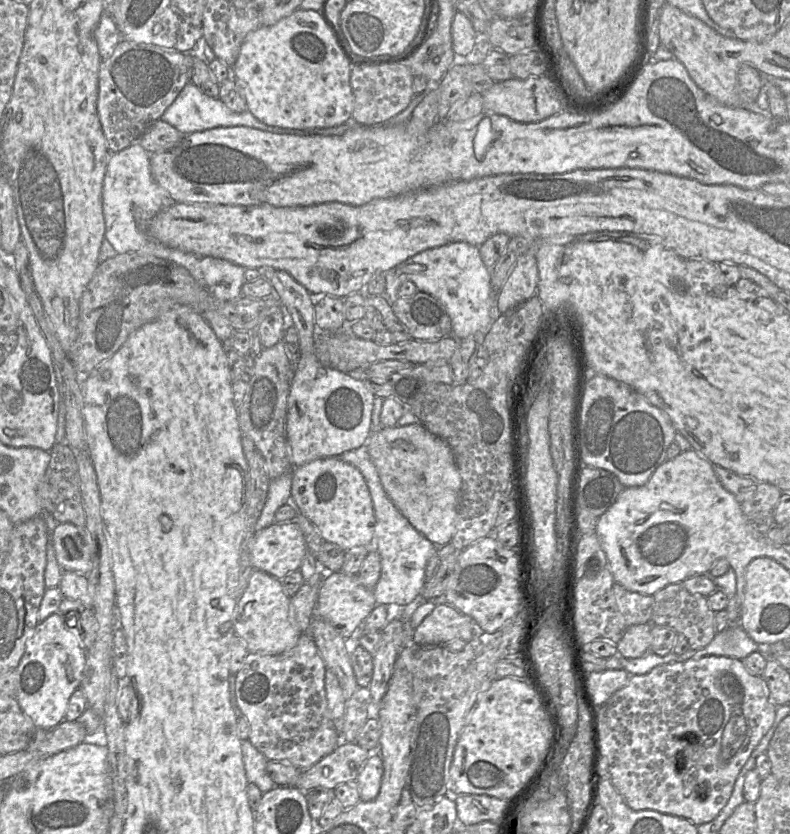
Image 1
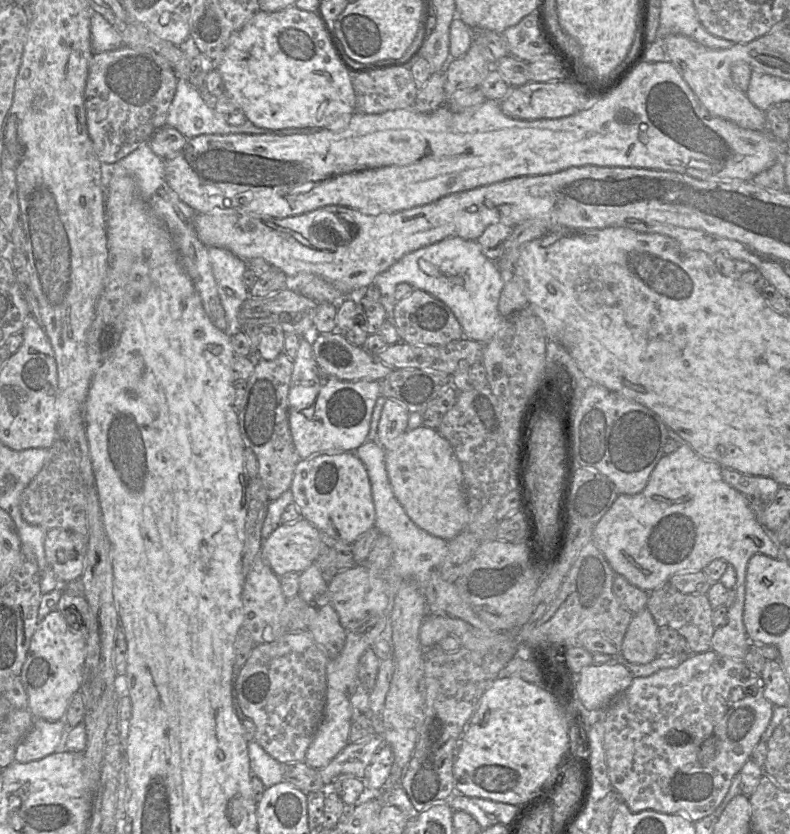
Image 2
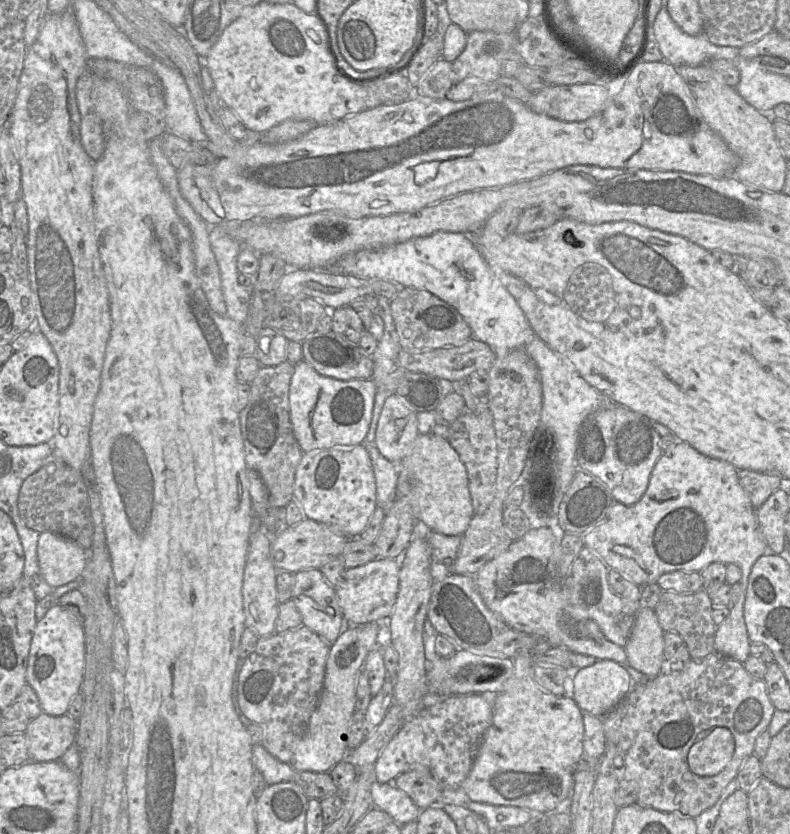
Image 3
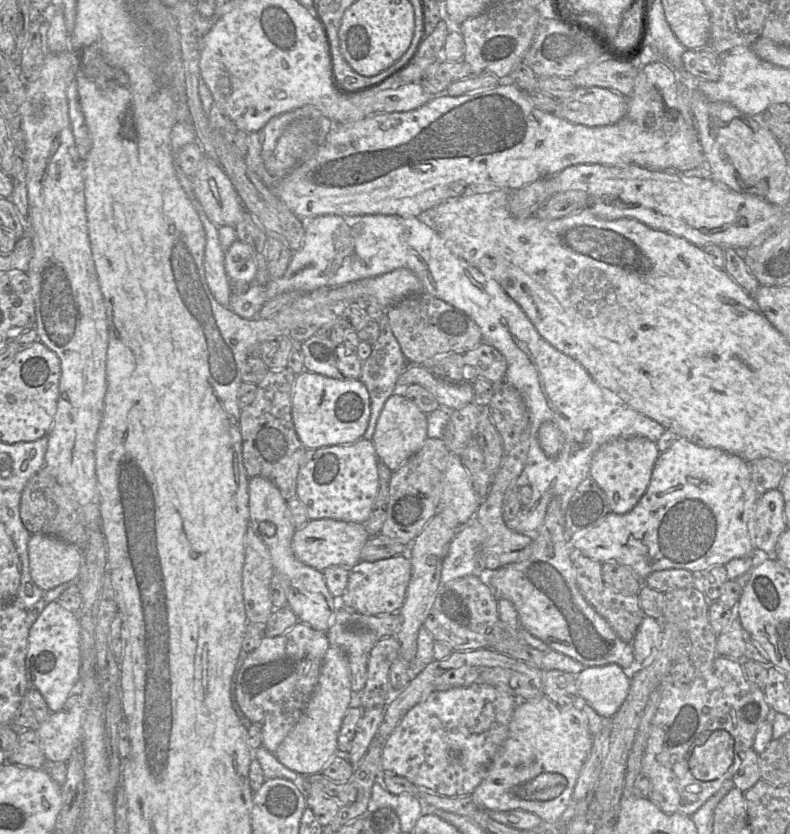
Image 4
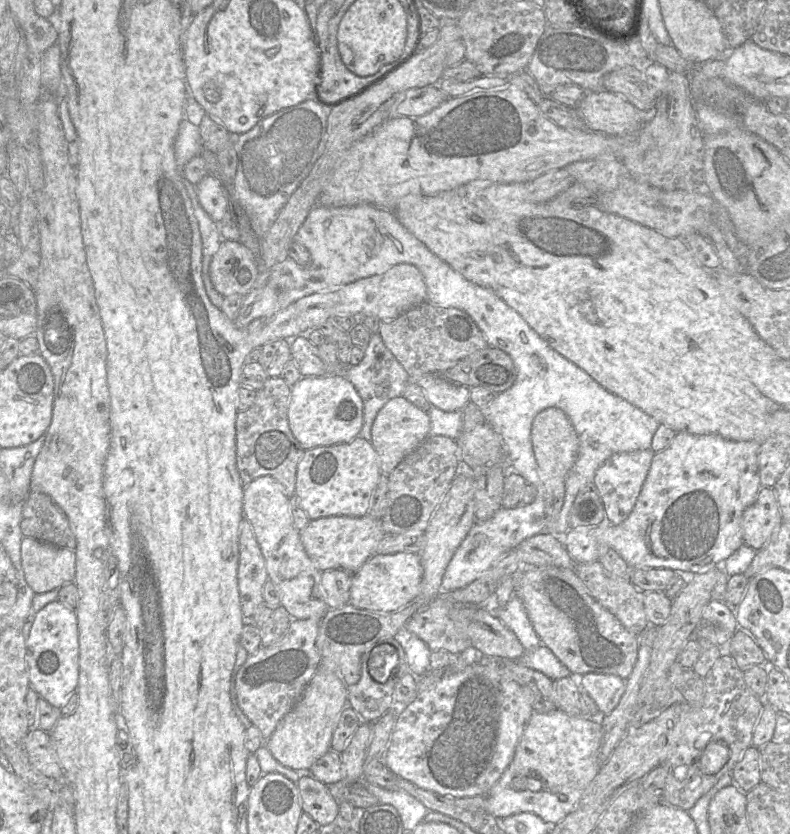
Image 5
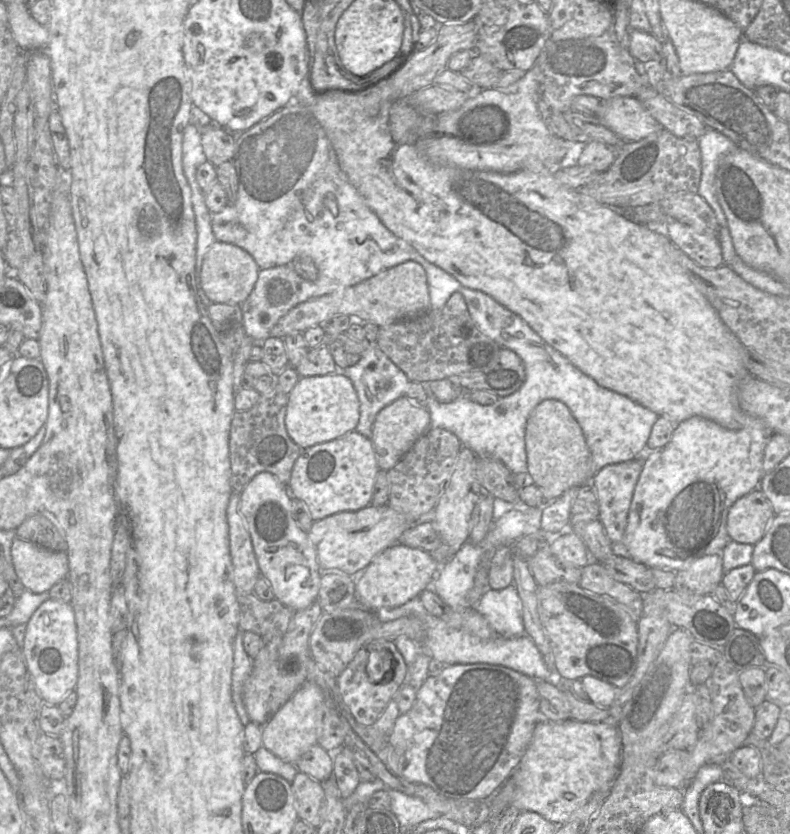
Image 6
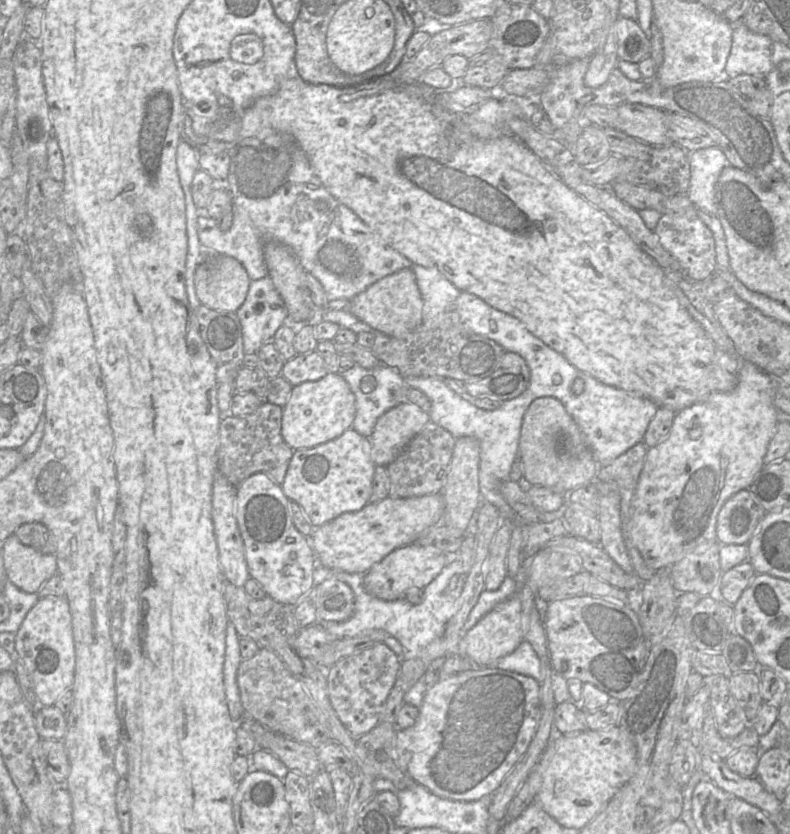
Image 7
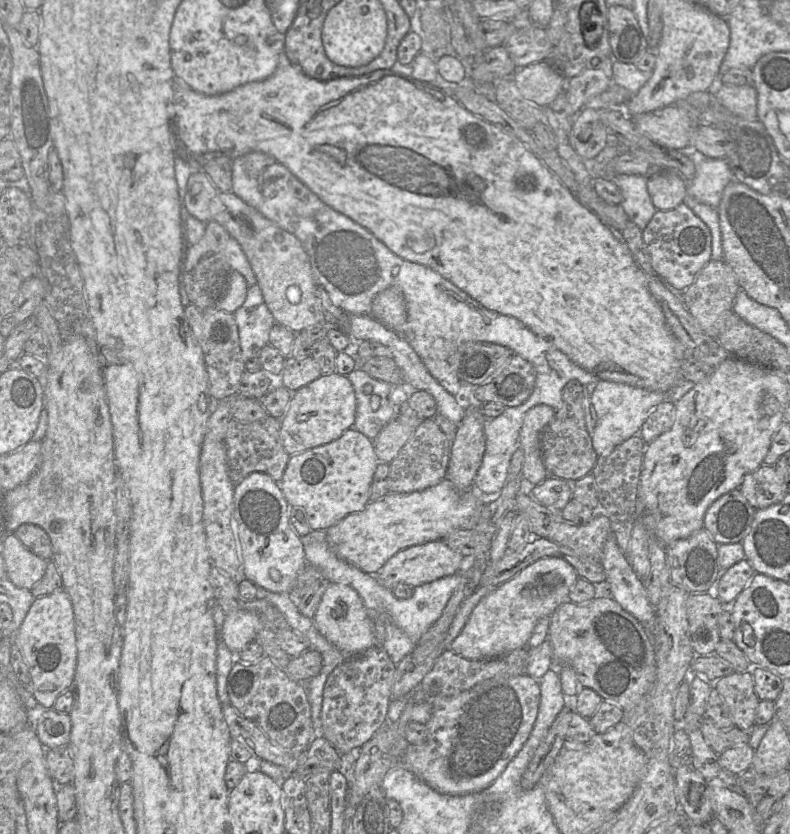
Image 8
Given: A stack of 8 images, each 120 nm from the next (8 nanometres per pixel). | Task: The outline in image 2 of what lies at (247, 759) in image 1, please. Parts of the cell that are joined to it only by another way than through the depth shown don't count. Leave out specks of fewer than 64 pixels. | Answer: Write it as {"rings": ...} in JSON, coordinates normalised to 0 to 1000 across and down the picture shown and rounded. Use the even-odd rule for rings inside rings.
{"rings":[[[324,888],[313,890],[318,930],[327,932],[335,945],[359,936],[358,916],[343,908]]]}

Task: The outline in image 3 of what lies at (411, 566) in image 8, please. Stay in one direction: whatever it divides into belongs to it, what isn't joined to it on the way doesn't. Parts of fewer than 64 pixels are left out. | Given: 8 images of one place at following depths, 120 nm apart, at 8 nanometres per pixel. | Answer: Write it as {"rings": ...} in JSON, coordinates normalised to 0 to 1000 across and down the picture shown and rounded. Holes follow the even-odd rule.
{"rings":[[[476,669],[461,677],[438,681],[430,699],[423,704],[438,751],[453,751],[494,740],[505,709],[505,670]]]}

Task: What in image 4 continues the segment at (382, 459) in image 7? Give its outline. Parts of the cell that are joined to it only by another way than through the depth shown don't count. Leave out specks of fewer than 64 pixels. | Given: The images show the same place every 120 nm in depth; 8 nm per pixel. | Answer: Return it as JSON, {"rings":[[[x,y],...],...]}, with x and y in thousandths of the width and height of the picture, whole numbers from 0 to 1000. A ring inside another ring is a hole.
{"rings":[[[504,468],[490,478],[477,504],[471,530],[478,550],[500,565],[533,537],[541,525],[541,496]]]}

